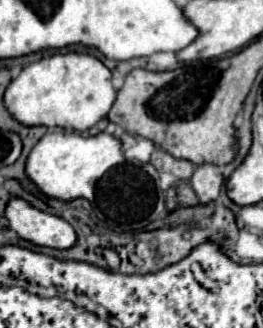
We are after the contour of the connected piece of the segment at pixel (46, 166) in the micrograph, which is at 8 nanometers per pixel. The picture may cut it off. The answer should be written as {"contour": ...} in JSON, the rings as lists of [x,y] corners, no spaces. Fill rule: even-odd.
{"contour":[[[48,131],[30,151],[26,173],[28,177],[48,195],[62,201],[70,201],[76,197],[84,197],[88,201],[96,199],[96,187],[100,187],[100,179],[112,171],[112,167],[120,167],[126,163],[122,155],[122,141],[110,133],[86,135],[78,131]]]}

